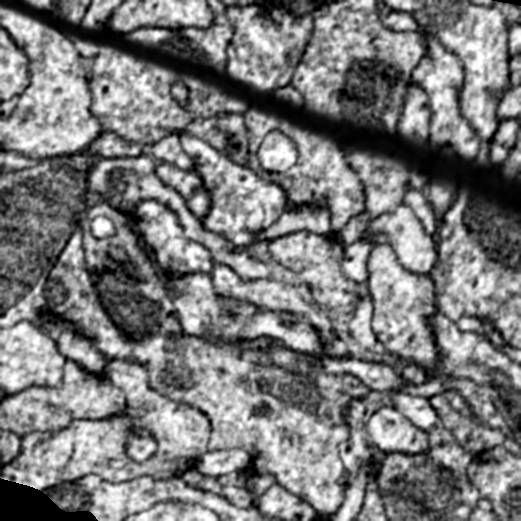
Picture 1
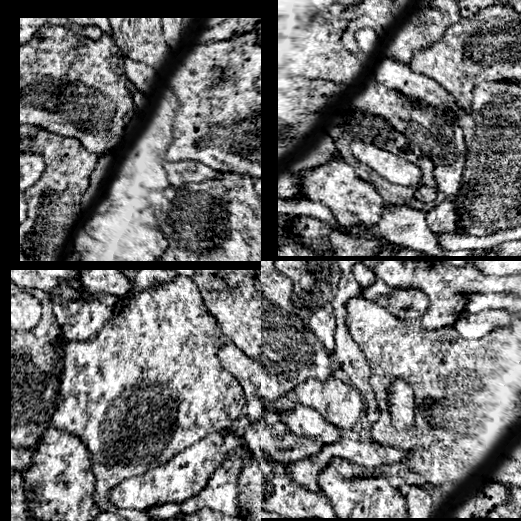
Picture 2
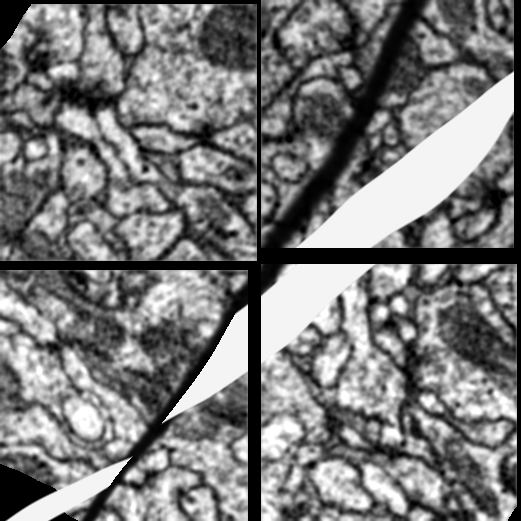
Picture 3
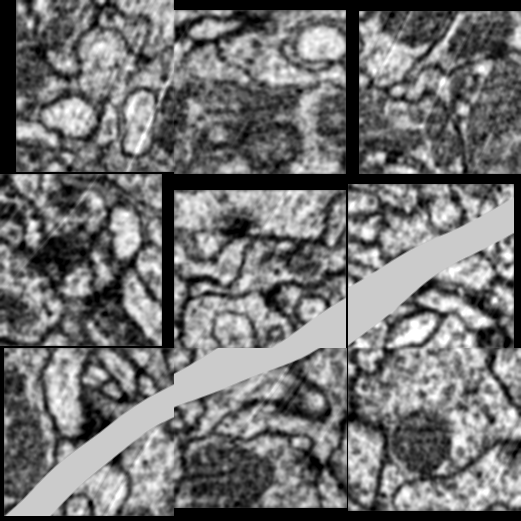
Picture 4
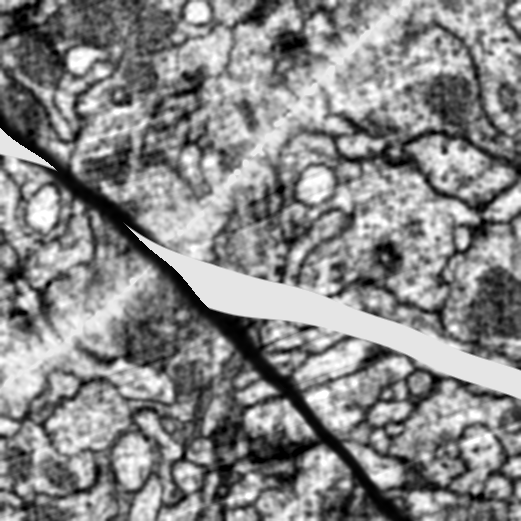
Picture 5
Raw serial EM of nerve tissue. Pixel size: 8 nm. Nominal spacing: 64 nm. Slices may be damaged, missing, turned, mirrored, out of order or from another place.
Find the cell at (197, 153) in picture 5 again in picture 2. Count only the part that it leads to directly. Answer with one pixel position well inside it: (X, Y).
(353, 200)

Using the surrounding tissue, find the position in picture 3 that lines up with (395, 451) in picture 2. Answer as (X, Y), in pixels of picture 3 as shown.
(312, 417)

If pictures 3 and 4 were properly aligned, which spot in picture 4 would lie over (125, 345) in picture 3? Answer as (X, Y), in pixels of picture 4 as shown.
(303, 128)

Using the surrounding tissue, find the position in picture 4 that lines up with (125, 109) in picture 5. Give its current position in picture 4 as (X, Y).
(423, 133)

